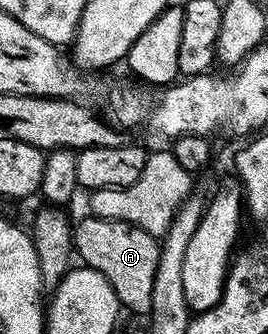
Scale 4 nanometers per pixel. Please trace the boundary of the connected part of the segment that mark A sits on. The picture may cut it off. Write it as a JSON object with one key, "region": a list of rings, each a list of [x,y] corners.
{"region":[[[85,216],[80,223],[75,223],[72,245],[83,265],[106,276],[125,311],[133,310],[140,316],[147,316],[152,307],[150,296],[154,293],[154,272],[158,272],[160,255],[160,242],[153,234],[118,220]]]}

